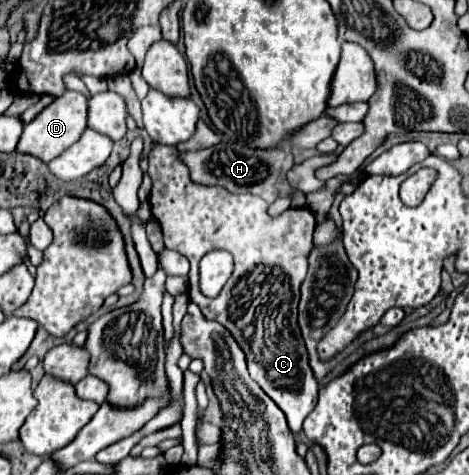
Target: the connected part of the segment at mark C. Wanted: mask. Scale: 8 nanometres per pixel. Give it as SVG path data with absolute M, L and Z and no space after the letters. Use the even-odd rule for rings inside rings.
M154 145L154 149L148 155L148 175L152 179L152 191L150 191L152 215L162 227L164 245L166 249L182 253L190 261L190 273L188 273L190 301L200 307L206 319L222 323L232 333L232 337L246 355L250 377L284 411L292 433L298 435L304 419L314 409L318 399L318 381L314 379L312 369L308 365L308 353L300 335L300 327L296 323L300 285L308 271L308 255L312 249L312 233L316 227L314 215L306 207L302 207L302 209L286 209L282 215L270 217L266 213L264 199L256 195L232 195L220 187L196 185L190 181L188 167L178 159L176 147ZM214 249L224 249L234 255L234 273L224 285L222 293L216 299L208 299L198 289L198 263L208 251Z

